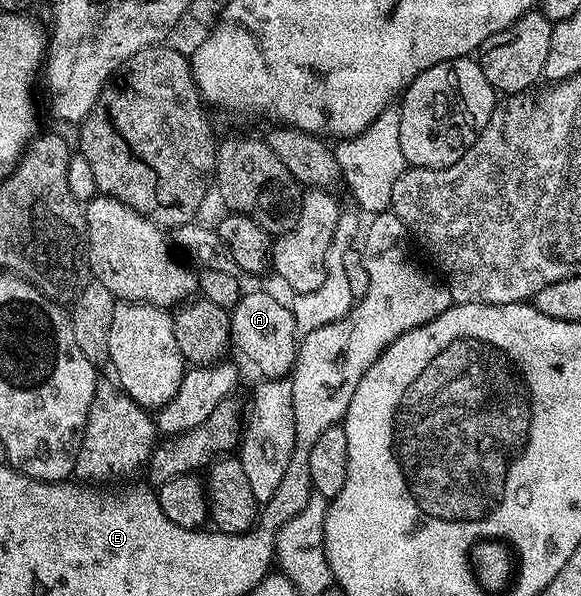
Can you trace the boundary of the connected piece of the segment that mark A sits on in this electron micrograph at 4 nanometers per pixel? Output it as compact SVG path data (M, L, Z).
M259 290L242 293L230 311L232 345L263 374L266 379L284 378L297 362L299 331L290 307L273 295Z

